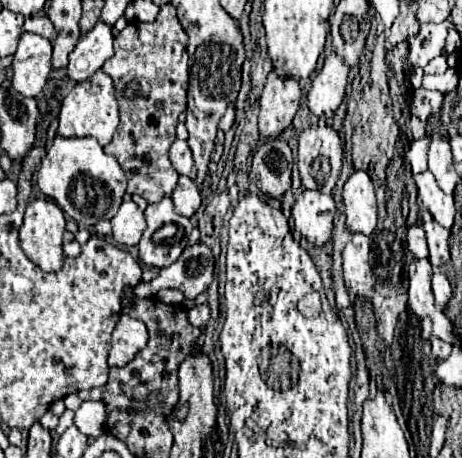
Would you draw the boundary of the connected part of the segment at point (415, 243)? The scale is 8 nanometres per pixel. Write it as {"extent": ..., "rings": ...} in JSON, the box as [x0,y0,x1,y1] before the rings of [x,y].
{"extent":[408,226,428,258],"rings":[[[410,226],[408,228],[408,246],[410,246],[410,252],[416,256],[416,258],[426,258],[428,256],[428,244],[426,244],[426,234],[420,226]]]}

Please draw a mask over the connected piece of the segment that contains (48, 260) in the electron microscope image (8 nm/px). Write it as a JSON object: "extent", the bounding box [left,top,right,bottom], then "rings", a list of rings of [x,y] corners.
{"extent":[20,198,66,272],"rings":[[[36,198],[28,202],[24,212],[24,222],[20,226],[20,246],[24,254],[38,264],[44,272],[58,272],[64,262],[64,250],[62,250],[62,234],[66,230],[64,212],[58,208],[58,204],[50,198]]]}

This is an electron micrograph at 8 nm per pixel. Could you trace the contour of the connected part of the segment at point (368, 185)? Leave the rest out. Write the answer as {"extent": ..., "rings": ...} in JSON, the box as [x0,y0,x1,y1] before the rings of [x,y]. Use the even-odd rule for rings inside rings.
{"extent":[342,170,376,234],"rings":[[[356,170],[348,176],[342,198],[348,230],[372,234],[372,230],[376,228],[376,196],[372,180],[364,170]]]}

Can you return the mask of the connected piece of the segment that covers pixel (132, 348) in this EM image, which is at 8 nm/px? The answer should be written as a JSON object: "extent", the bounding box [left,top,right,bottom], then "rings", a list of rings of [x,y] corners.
{"extent":[108,314,148,366],"rings":[[[122,314],[112,334],[112,348],[110,348],[108,364],[126,366],[146,346],[146,342],[148,342],[148,330],[144,322]]]}

